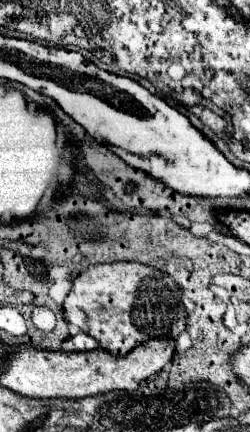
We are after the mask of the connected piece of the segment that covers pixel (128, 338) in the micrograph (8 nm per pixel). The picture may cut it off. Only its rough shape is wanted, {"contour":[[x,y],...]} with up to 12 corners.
{"contour":[[140,262],[78,274],[66,320],[126,356],[176,340],[176,282]]}

